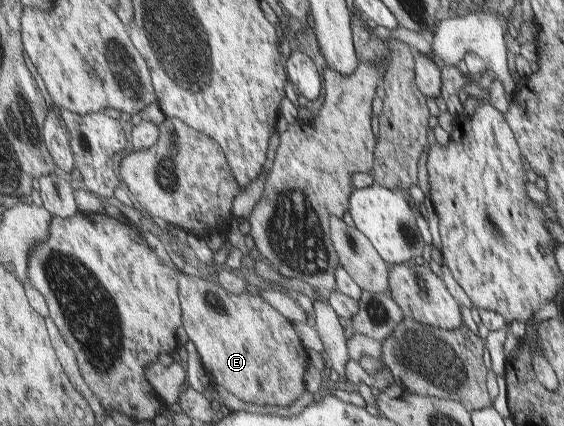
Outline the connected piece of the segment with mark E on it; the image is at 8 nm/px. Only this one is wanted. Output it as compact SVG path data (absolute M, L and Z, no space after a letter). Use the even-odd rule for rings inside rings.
M180 273L181 327L192 341L200 363L213 385L222 386L242 402L290 406L304 390L302 372L306 352L290 322L260 295L228 293L210 279Z

